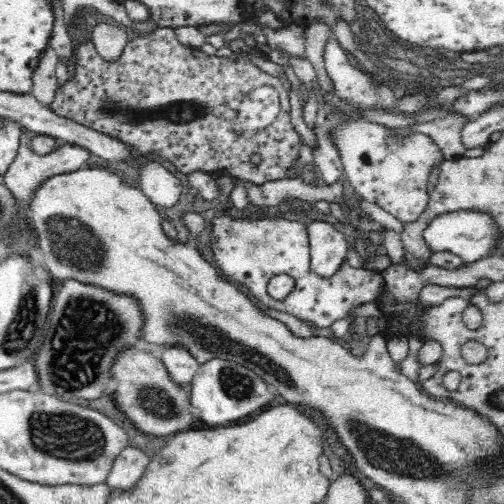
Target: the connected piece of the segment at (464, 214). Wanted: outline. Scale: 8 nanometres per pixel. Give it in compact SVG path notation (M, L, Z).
M458 211L436 216L423 230L422 241L422 246L426 246L427 256L448 252L460 256L464 263L471 264L494 250L498 242L498 233L490 217L478 215L478 212Z

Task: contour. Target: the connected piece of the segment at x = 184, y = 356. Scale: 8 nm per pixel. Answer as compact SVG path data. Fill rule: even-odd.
M176 344L167 346L161 359L170 371L172 379L180 384L190 383L201 365L198 359L188 351L188 348Z

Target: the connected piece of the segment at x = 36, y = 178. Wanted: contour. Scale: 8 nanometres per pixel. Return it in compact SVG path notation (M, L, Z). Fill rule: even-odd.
M22 132L19 140L19 147L17 155L14 160L10 163L10 166L6 169L4 174L4 181L6 186L12 191L12 195L16 197L23 216L30 218L28 213L29 196L31 192L46 178L50 175L65 173L66 171L75 171L78 169L87 168L86 164L92 162L93 152L90 149L76 145L66 144L60 148L56 148L54 152L47 154L46 156L38 156L32 152L32 149L28 147L29 135L26 132Z

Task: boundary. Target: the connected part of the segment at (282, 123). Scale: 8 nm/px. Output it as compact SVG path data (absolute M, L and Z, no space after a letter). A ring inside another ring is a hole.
M156 28L127 41L122 54L113 61L102 58L92 41L80 44L73 50L66 82L56 86L54 98L46 107L56 116L68 118L134 145L134 149L142 155L154 154L158 158L162 157L172 163L176 170L188 176L200 171L210 174L212 171L223 169L228 175L260 186L266 182L286 178L285 170L288 170L299 156L301 139L290 121L288 95L279 78L262 71L247 57L237 56L235 60L231 60L208 55L199 47L190 47L180 42L174 29ZM262 86L270 86L279 92L281 111L272 126L258 132L254 138L244 140L235 134L231 122L241 98ZM254 154L258 154L260 158L258 164L252 164Z

